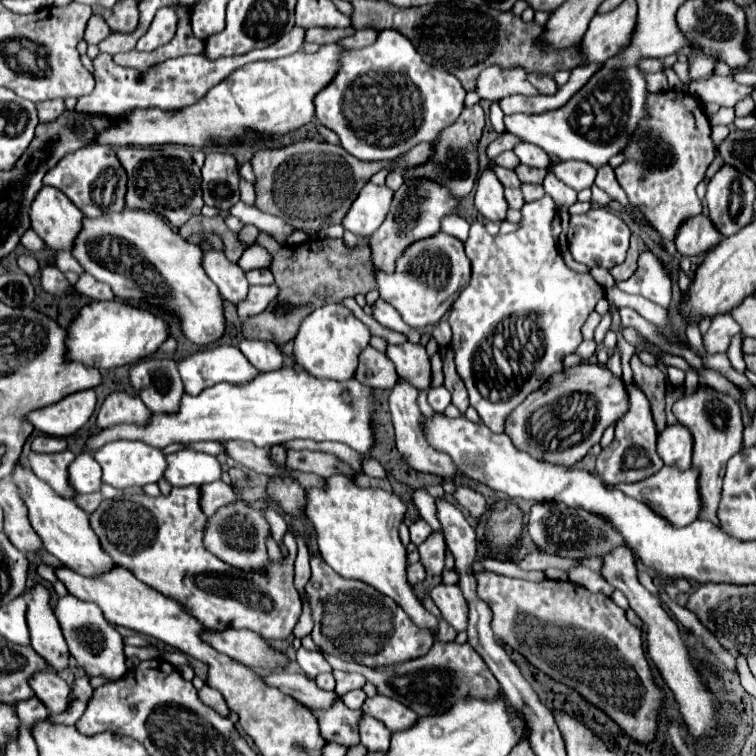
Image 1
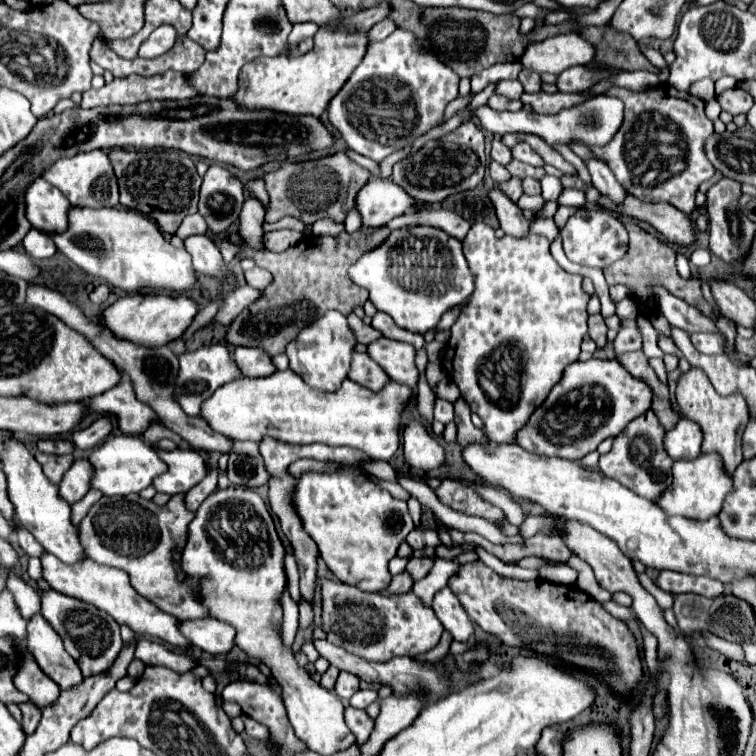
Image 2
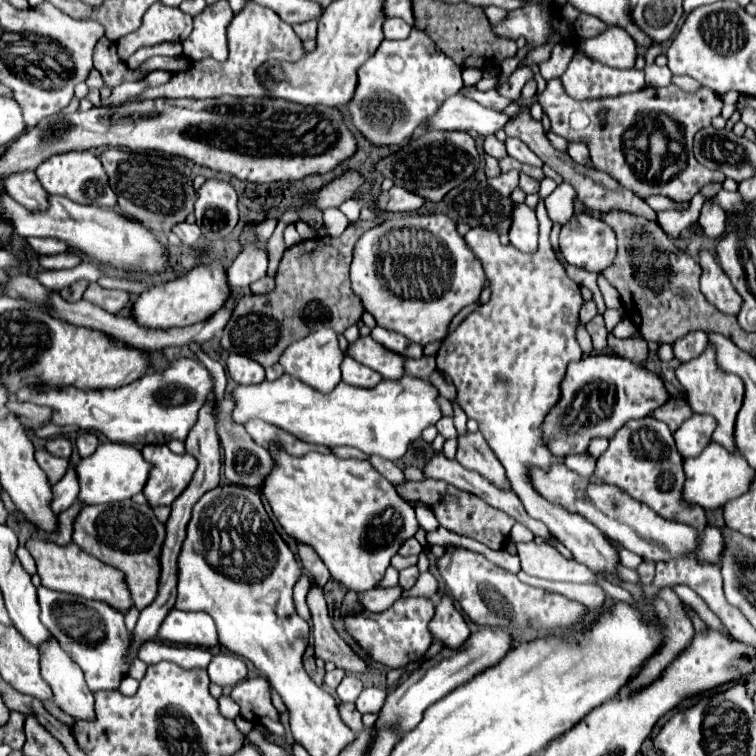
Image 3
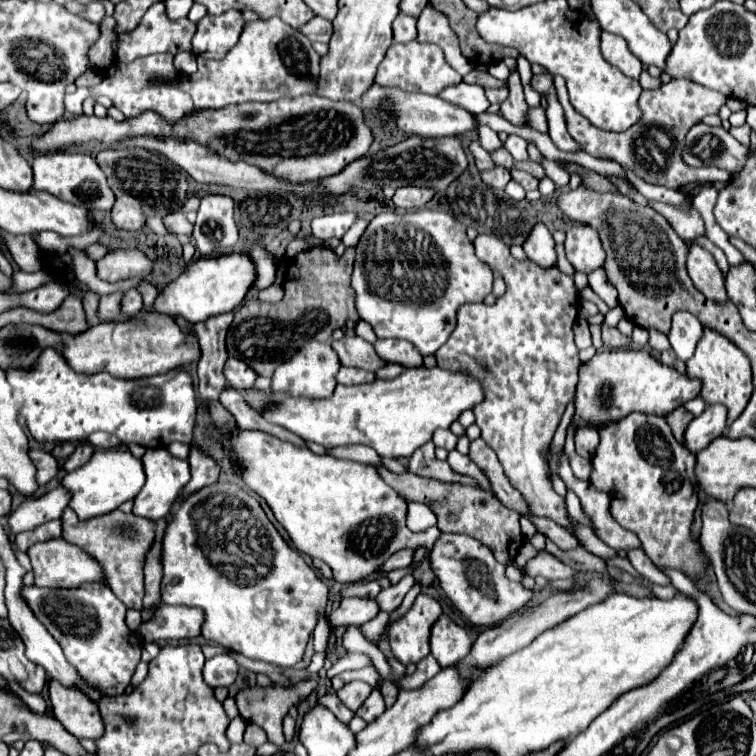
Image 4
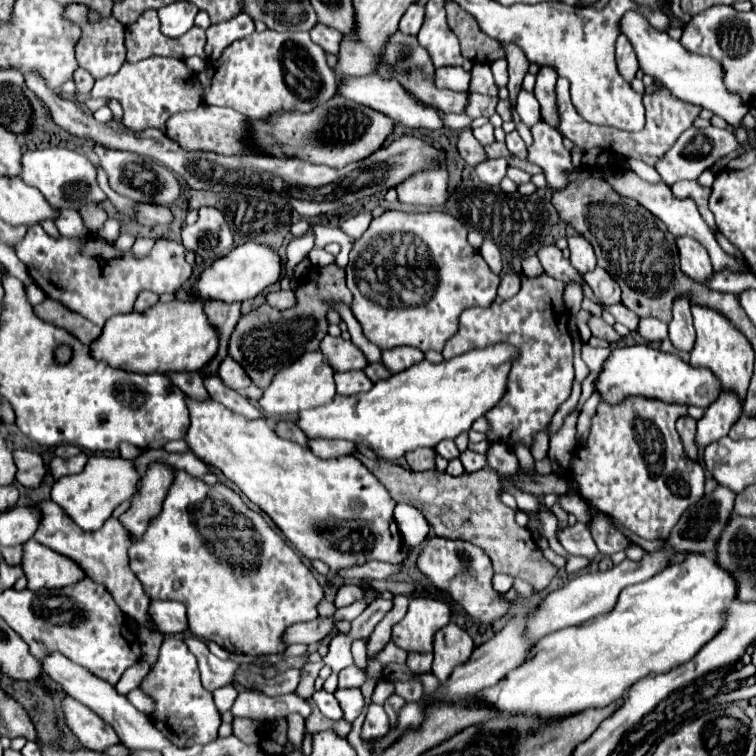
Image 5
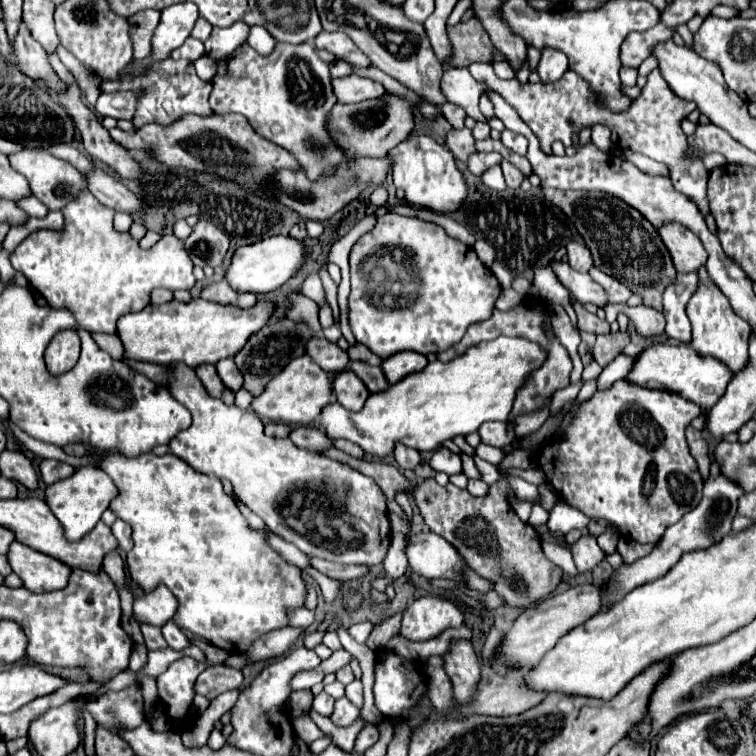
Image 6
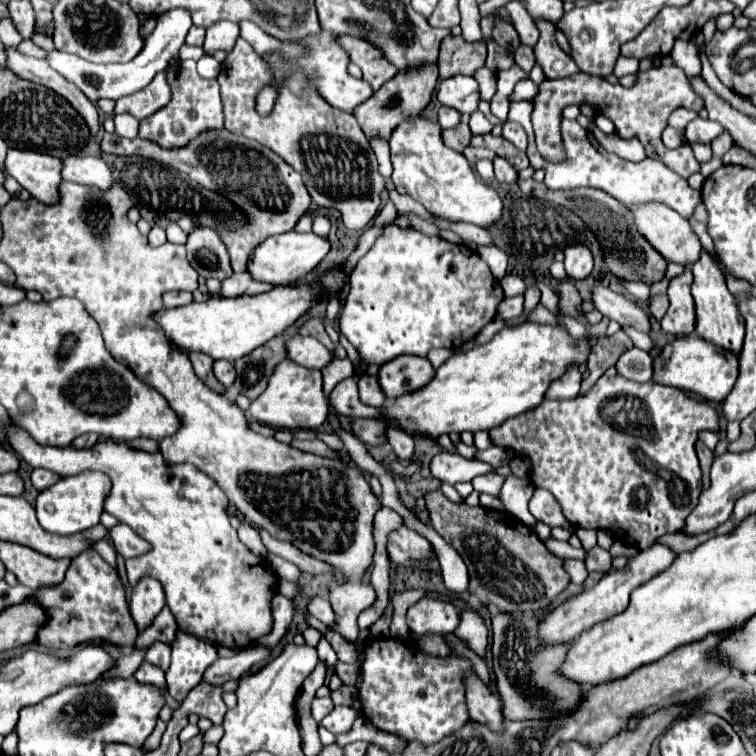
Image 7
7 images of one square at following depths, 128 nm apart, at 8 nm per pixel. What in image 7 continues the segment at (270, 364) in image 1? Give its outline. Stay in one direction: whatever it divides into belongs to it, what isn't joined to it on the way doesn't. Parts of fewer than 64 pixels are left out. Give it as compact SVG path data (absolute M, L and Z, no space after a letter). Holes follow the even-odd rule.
M216 360L214 362L214 376L224 388L228 388L228 386L232 386L232 380L236 378L236 370L228 360Z

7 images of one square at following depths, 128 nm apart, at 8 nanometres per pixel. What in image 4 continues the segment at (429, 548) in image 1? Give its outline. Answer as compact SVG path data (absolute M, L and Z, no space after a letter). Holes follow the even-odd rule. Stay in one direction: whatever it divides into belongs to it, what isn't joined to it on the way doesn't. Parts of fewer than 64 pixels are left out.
M406 574L396 586L390 586L386 590L382 590L378 596L376 596L376 602L378 602L378 608L380 612L394 612L398 610L398 606L402 604L402 598L404 594L414 586L414 578L410 574Z

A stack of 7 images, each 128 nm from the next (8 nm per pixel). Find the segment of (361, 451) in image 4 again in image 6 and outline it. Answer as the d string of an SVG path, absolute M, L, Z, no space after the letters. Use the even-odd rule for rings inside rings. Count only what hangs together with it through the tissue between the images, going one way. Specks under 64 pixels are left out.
M302 426L302 428L292 428L288 438L300 446L300 448L308 448L314 452L320 452L320 448L330 448L332 442L326 434L322 434L318 428L310 428L310 426Z

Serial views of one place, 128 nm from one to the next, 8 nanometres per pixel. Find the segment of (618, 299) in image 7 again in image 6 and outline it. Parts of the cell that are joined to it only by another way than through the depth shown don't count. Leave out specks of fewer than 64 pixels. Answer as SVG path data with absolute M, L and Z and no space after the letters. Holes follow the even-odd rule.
M552 262L552 270L578 302L582 302L582 304L592 302L598 308L604 308L608 304L608 296L606 296L604 288L600 284L596 284L590 278L590 274L576 272L576 270L568 268L568 264L562 264L562 262Z

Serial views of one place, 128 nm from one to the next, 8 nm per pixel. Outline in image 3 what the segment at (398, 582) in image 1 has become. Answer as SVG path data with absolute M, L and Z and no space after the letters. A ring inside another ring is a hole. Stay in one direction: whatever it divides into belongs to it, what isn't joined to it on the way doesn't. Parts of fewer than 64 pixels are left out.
M276 442L268 446L268 452L274 462L274 468L264 478L260 490L270 502L270 508L278 518L280 526L286 530L286 534L302 544L312 546L320 560L328 566L332 578L344 584L346 588L354 592L374 588L376 582L382 580L386 568L390 566L390 558L398 552L402 536L414 536L418 532L420 526L414 516L414 508L406 500L402 500L396 494L394 486L366 460L342 460L332 454L318 452L292 456Z

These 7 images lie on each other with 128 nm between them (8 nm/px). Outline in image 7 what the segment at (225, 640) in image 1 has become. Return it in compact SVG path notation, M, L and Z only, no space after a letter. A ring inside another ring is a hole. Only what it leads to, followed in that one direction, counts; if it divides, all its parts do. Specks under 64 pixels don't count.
M142 578L130 594L130 612L140 630L148 628L158 616L160 608L166 606L164 588L154 578Z

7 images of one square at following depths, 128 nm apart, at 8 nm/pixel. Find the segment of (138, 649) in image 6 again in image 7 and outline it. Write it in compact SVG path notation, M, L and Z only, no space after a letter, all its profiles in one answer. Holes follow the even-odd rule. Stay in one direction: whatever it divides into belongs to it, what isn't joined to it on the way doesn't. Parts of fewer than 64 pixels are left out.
M164 606L160 610L160 614L154 618L154 622L138 636L135 640L136 648L148 648L150 644L154 642L166 642L166 644L172 644L172 640L176 638L176 630L178 630L178 624L170 612L168 606Z

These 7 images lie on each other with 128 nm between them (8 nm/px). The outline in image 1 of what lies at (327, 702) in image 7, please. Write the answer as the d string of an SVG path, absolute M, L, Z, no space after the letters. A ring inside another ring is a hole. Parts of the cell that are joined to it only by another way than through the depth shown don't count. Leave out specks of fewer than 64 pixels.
M362 714L360 722L358 722L358 730L360 730L360 742L368 748L368 750L384 750L390 744L390 730L376 718Z

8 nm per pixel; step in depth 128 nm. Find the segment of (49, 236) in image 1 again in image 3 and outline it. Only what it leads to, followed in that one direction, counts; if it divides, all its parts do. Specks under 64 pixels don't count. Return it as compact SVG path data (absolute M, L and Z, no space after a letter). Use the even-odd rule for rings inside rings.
M18 172L2 178L4 190L20 204L24 204L28 210L44 208L48 204L48 194L40 188L40 182L36 180L34 172Z

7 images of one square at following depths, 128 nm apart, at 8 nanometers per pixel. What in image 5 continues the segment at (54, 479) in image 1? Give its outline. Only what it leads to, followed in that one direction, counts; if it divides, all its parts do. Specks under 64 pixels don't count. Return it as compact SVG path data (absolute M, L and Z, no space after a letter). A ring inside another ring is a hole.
M14 450L14 464L16 464L16 480L26 488L38 488L46 468L38 454L28 450Z

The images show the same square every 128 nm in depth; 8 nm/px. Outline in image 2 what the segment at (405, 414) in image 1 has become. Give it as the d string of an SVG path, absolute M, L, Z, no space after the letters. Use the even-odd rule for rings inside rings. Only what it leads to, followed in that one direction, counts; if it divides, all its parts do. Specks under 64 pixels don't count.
M410 422L404 428L404 456L406 456L406 462L420 472L434 470L428 466L442 466L444 464L442 446L422 426L422 422Z

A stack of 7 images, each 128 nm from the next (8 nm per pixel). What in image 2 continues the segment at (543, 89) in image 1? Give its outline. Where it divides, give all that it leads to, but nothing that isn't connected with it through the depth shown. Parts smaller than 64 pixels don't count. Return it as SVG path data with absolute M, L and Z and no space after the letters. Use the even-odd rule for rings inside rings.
M523 69L518 76L518 80L521 82L526 92L537 93L542 90L542 80L539 74L533 71Z

